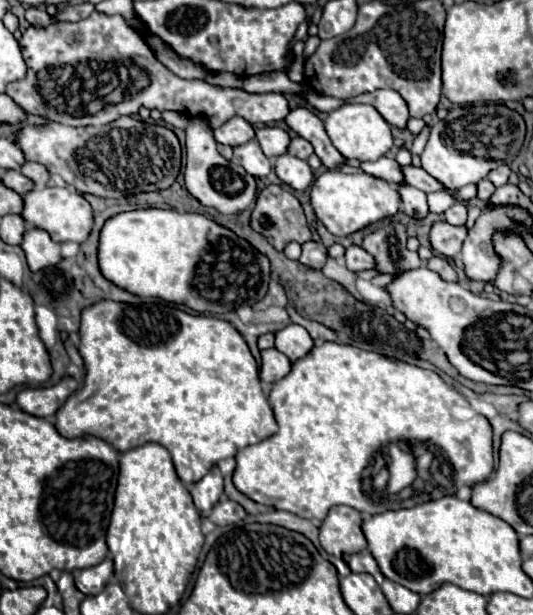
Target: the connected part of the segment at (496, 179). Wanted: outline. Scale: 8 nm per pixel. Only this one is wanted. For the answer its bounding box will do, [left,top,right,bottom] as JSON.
[487,164,509,186]

